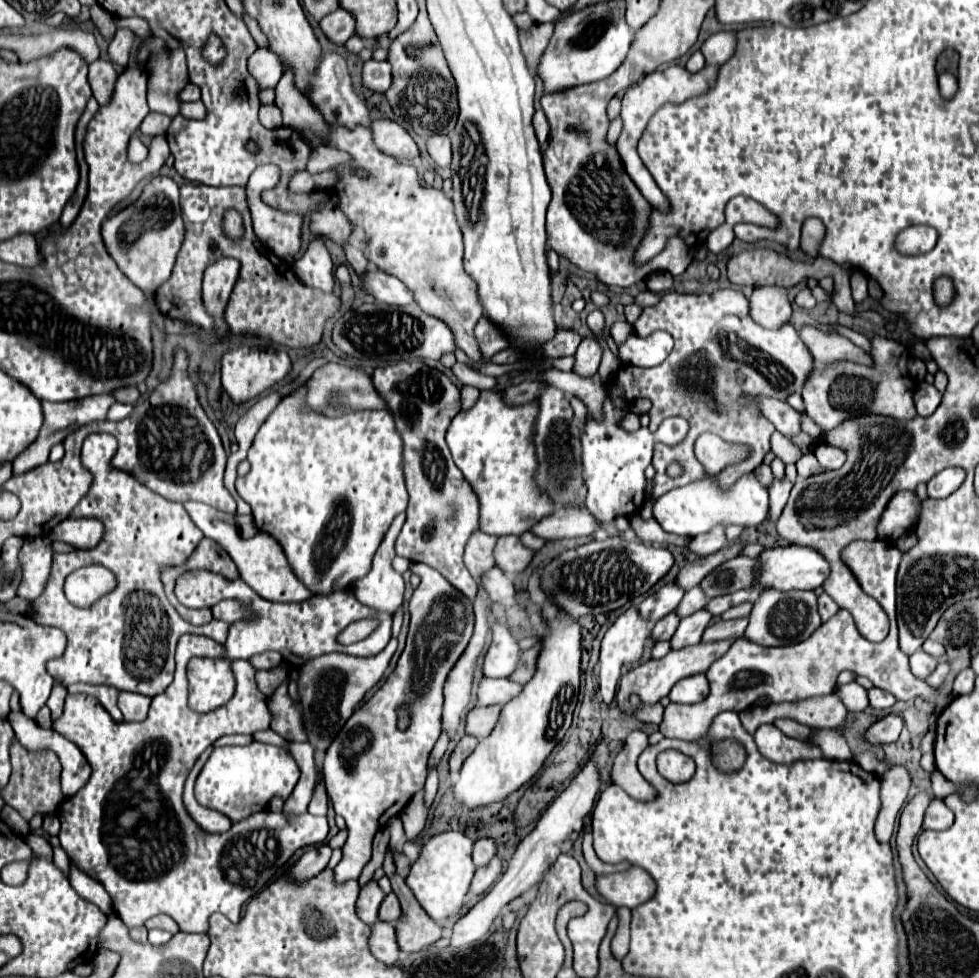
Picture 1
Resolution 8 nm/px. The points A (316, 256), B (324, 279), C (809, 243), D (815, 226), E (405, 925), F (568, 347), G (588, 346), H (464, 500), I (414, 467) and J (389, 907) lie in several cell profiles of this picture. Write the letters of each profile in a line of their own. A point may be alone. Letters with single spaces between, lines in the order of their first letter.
A B
C D
E
F
G
H I
J

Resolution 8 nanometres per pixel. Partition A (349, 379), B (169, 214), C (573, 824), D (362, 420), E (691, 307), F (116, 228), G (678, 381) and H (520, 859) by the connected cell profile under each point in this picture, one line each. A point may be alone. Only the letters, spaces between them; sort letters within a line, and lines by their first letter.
A
B F
C H
D
E G

